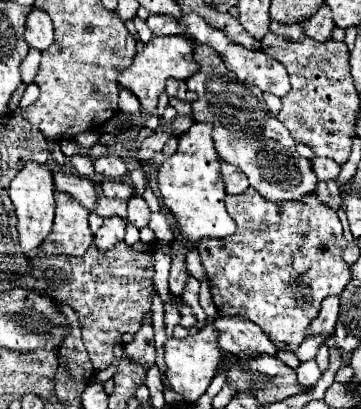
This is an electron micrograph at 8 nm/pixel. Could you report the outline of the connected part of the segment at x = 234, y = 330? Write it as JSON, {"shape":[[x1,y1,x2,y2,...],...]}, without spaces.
{"shape":[[216,316,212,320,214,328,220,332,218,334,218,344,224,352,230,352,230,354,236,354,236,356,242,356,242,360,246,360,246,356,252,356,252,354,276,354,278,348,268,340,268,336,256,326,252,324,250,320,244,320,244,318,228,318,228,316]]}

